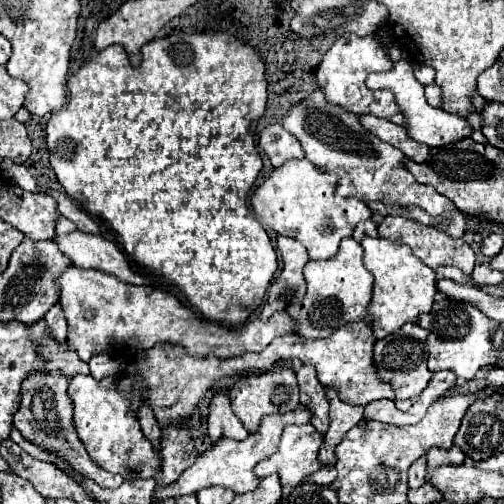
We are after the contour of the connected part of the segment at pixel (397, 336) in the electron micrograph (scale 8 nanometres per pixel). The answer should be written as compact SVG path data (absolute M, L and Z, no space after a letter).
M408 322L394 334L378 340L374 346L374 364L378 368L378 376L384 382L392 384L396 392L396 400L408 400L408 398L416 400L432 378L426 366L426 338L428 338L428 330L424 330L420 324Z

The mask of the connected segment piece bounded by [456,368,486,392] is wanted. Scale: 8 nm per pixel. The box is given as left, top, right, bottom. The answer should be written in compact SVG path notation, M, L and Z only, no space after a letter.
M484 368L478 370L478 374L472 380L458 382L456 388L462 390L462 392L482 392L482 390L486 390L486 370Z

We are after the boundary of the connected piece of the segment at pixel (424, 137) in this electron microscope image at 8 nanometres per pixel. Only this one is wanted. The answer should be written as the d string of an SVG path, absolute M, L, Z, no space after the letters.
M404 58L402 62L396 62L394 68L388 70L386 74L370 74L366 84L370 86L370 90L392 90L396 94L396 102L406 116L408 134L416 142L426 144L428 148L440 148L440 146L446 146L446 144L460 142L464 138L470 138L472 132L474 132L466 118L462 118L458 114L452 114L452 112L446 112L446 110L440 110L440 108L432 108L432 106L426 104L424 86L414 78L412 62L408 58Z

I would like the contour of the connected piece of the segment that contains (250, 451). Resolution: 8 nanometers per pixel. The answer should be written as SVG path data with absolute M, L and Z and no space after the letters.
M298 406L296 410L292 412L286 412L286 414L276 414L276 416L266 416L260 420L260 428L258 432L252 432L248 434L246 440L238 442L238 440L230 440L230 438L220 438L216 444L212 444L206 452L202 452L196 462L182 472L182 476L178 478L178 482L174 482L172 486L166 486L166 488L158 488L154 492L154 498L156 500L166 500L166 498L176 498L176 496L184 496L184 494L196 494L198 490L202 488L208 488L208 486L224 486L224 488L230 488L234 490L236 494L244 494L244 492L252 492L258 488L260 484L260 478L256 476L254 472L254 466L268 458L270 454L274 454L276 450L276 442L282 434L282 428L286 424L306 424L310 422L312 418L312 412L310 408L306 406Z

